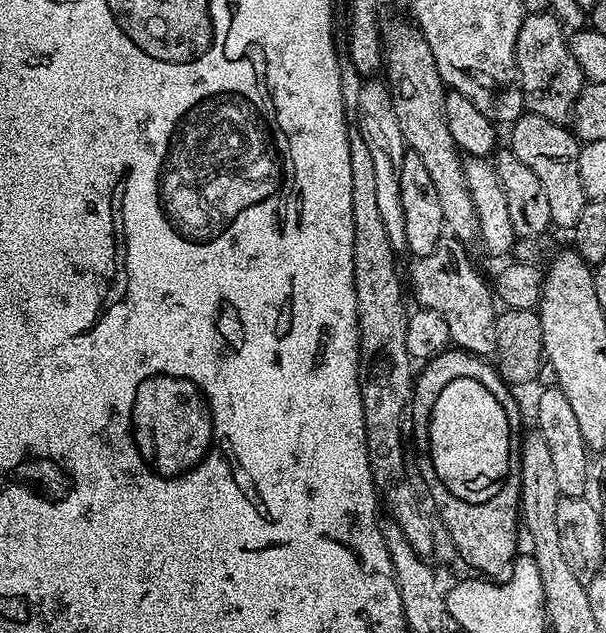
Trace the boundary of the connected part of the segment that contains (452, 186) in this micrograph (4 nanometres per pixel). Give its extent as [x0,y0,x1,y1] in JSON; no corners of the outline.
[381,22,479,244]

